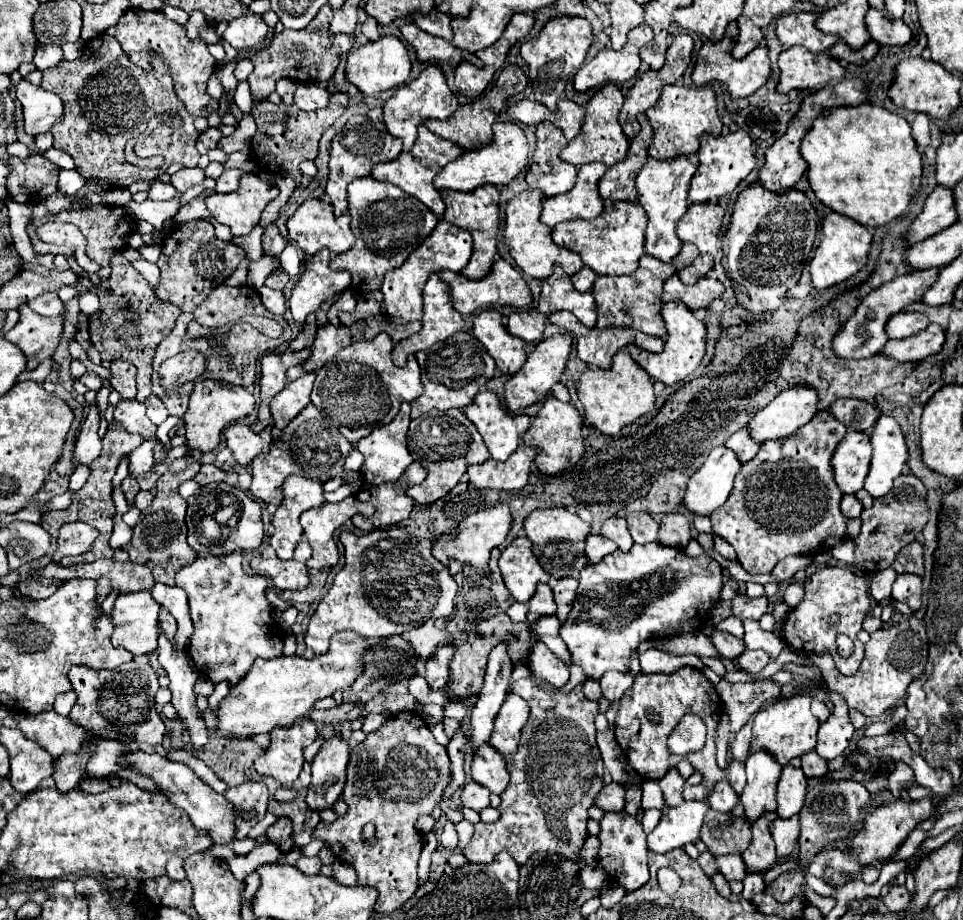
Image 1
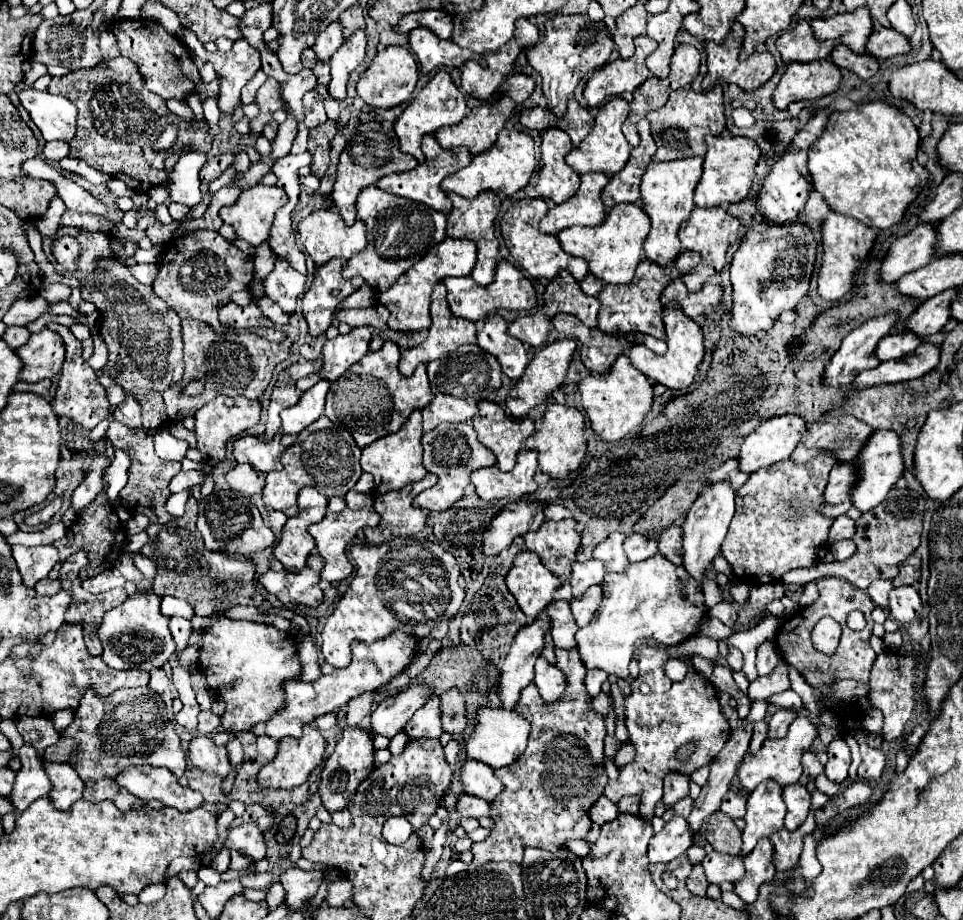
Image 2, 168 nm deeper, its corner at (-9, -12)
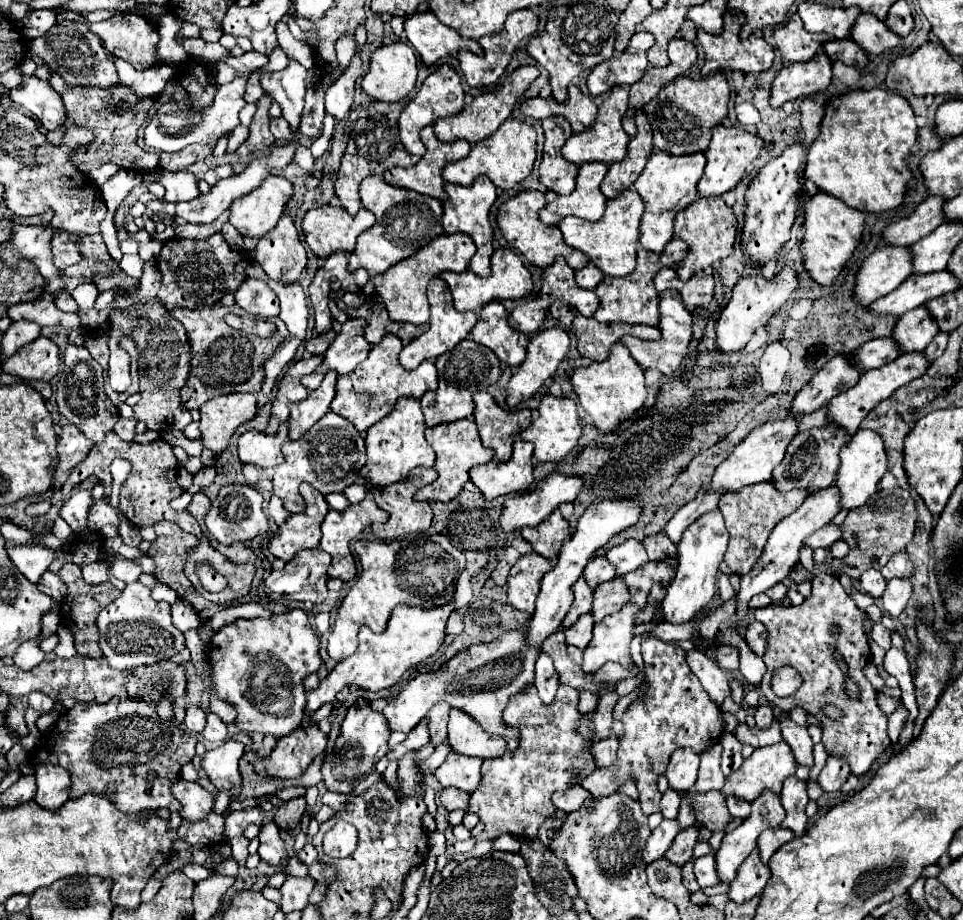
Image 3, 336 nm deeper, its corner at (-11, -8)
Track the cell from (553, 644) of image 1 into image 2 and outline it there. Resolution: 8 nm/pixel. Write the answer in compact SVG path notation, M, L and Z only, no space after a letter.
M555 648L555 654L557 666L565 674L567 690L553 704L543 702L533 682L521 690L515 712L531 724L529 744L517 762L495 770L495 776L505 788L497 796L497 802L493 800L491 804L489 816L495 822L491 834L483 842L471 846L473 866L501 860L521 862L527 846L555 852L563 842L583 838L591 826L587 810L603 794L603 788L609 782L603 768L605 718L591 706L591 696L583 684L585 666L577 650Z

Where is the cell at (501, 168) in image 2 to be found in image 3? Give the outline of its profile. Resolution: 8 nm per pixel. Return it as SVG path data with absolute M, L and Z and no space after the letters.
M509 118L507 122L503 122L503 126L499 126L499 130L491 138L485 138L483 142L473 144L467 158L455 164L447 164L443 168L443 180L451 184L459 184L459 186L471 186L471 182L477 176L487 176L497 188L511 190L519 182L523 182L533 170L535 156L537 156L535 142L537 142L537 134L531 124Z

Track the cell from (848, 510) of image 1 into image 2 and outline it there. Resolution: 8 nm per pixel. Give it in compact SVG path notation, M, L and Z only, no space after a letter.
M841 516L829 528L829 546L839 542L839 540L853 538L853 534L855 534L855 522L851 518L847 518L847 516Z

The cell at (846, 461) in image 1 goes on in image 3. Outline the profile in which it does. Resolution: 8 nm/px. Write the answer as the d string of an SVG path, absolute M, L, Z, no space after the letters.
M835 484L807 496L807 500L787 518L783 518L771 532L767 544L765 544L765 552L759 558L759 562L753 566L753 570L745 576L741 576L741 590L737 594L737 616L745 618L747 614L747 602L751 600L751 596L765 592L767 588L775 586L777 582L785 580L789 576L789 570L799 562L799 548L803 546L801 542L805 538L809 538L813 532L817 532L819 528L823 528L825 524L829 524L841 510L841 492Z

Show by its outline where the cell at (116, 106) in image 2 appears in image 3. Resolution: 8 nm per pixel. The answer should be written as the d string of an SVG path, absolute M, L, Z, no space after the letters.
M53 72L49 78L49 84L65 96L65 106L67 106L67 128L81 126L89 128L95 136L95 142L87 148L79 148L71 154L71 162L81 170L89 172L93 168L99 168L105 162L113 162L125 170L141 170L149 172L159 164L159 156L147 154L135 144L135 134L141 128L141 124L147 120L149 108L155 104L155 98L137 98L133 90L127 86L115 84L111 88L97 88L97 86L71 86L63 84L63 78Z

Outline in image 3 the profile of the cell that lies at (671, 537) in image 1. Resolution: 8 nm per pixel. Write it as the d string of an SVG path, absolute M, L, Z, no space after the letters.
M657 532L657 534L645 536L643 546L645 546L645 550L649 550L647 552L649 554L649 560L661 560L661 558L667 558L667 556L675 556L677 554L675 544L671 542L671 538L665 532Z

